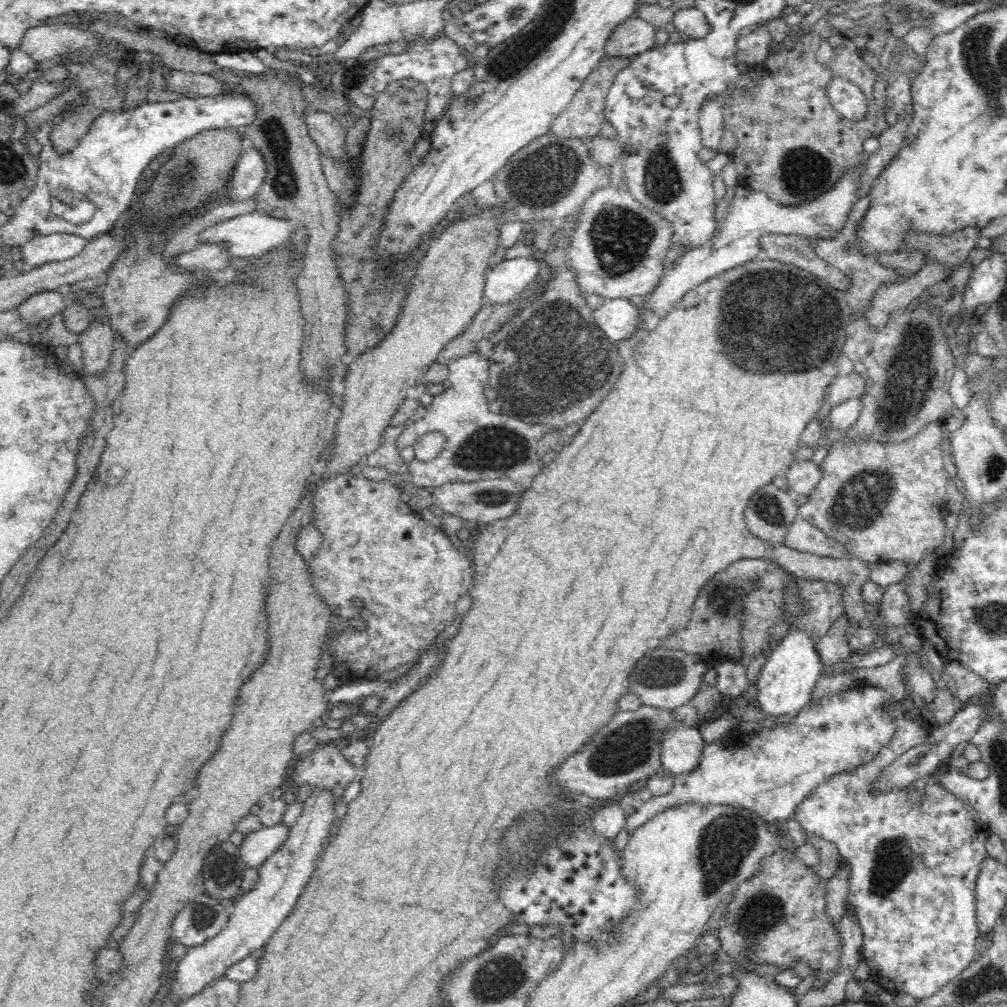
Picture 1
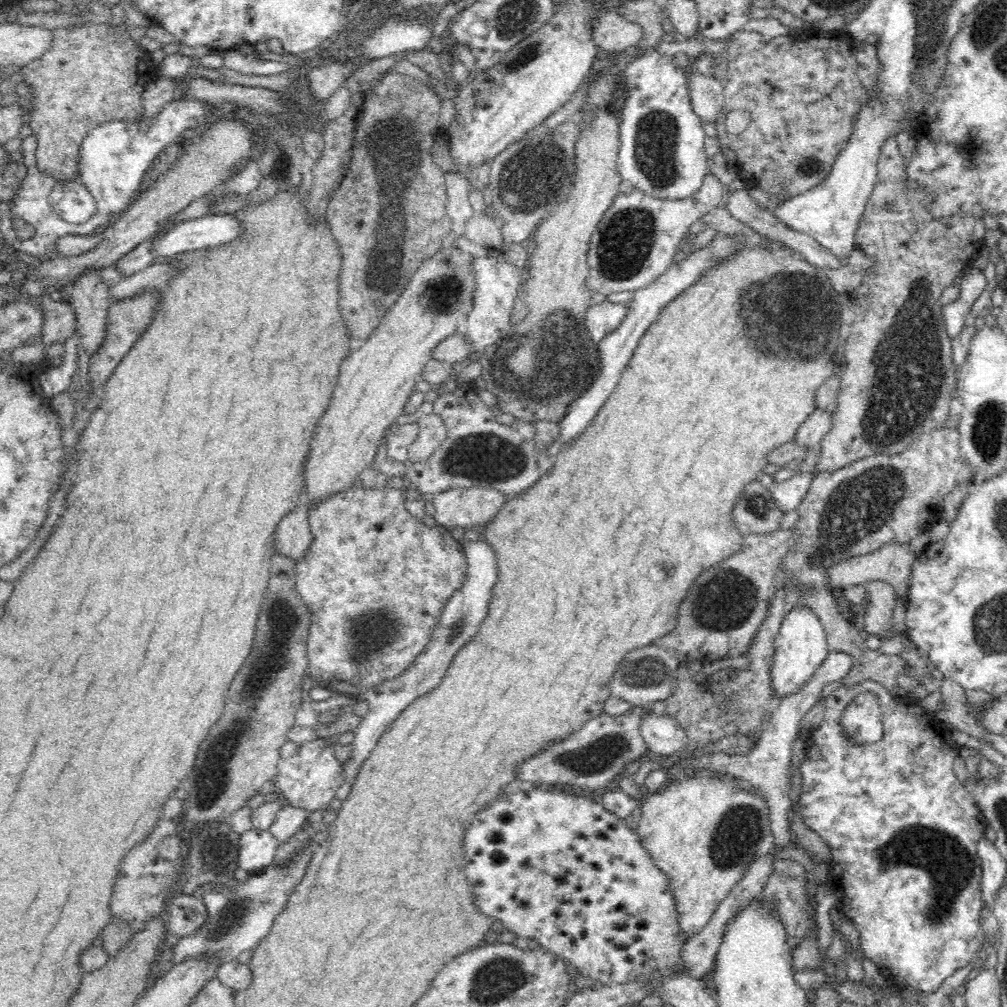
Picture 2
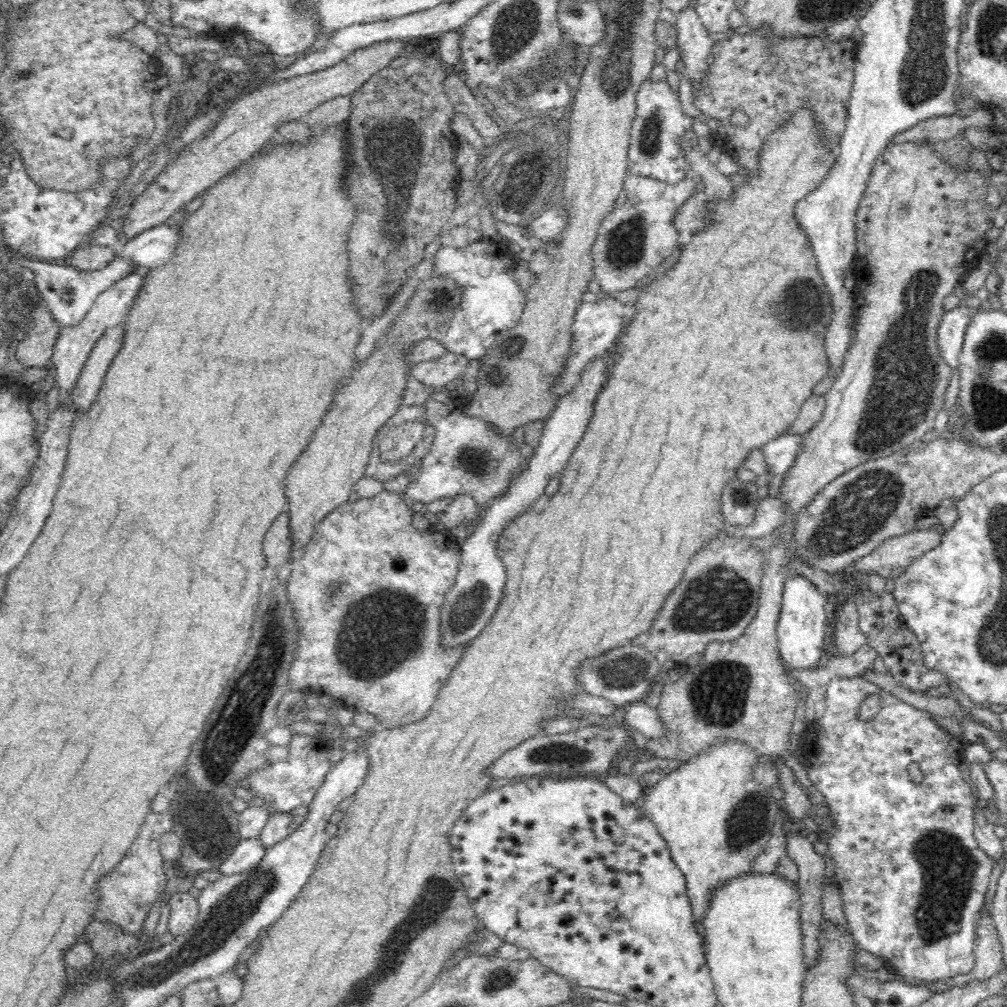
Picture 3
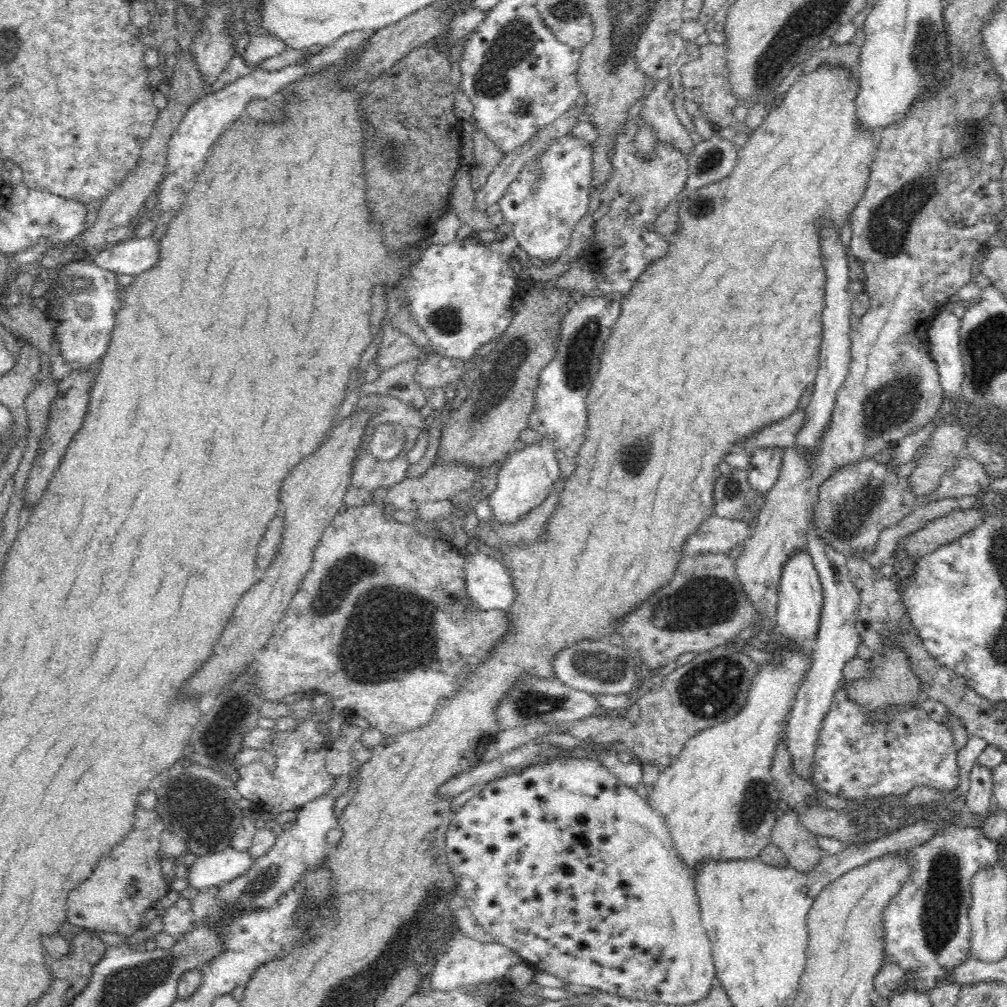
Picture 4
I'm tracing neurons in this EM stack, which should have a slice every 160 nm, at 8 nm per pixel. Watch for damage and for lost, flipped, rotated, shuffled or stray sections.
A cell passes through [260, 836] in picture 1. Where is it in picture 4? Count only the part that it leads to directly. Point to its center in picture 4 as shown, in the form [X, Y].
[211, 870]

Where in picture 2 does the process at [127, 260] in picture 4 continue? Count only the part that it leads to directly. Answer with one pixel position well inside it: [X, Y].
[211, 231]

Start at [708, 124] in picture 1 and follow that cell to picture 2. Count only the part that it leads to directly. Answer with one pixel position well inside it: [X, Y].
[707, 93]

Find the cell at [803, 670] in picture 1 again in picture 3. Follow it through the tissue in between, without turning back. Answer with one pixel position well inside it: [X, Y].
[801, 631]

